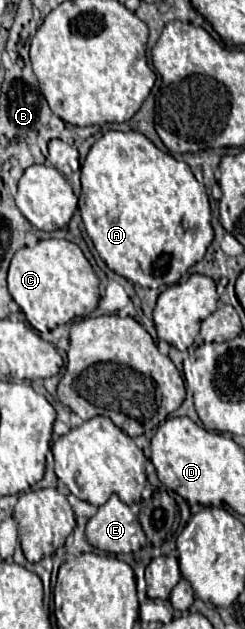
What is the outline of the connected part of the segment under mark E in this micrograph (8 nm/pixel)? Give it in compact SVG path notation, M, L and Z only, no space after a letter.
M115 494L89 518L85 536L91 546L113 554L137 553L146 542L137 516Z

